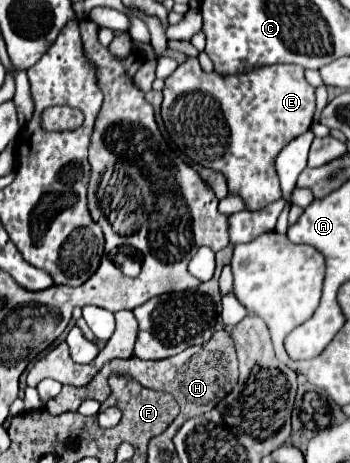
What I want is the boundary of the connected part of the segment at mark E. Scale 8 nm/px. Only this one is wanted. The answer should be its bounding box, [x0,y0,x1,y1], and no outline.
[162,57,314,211]

